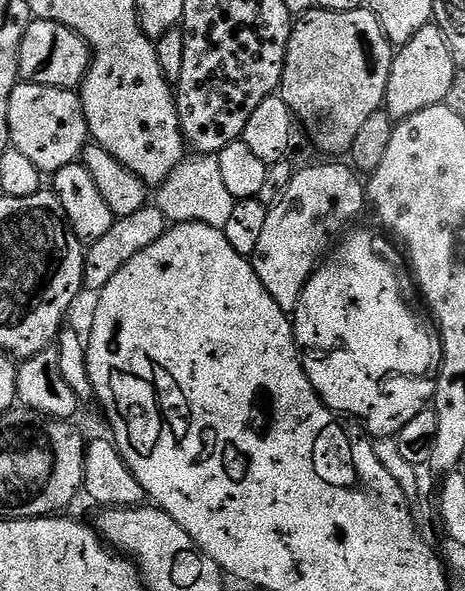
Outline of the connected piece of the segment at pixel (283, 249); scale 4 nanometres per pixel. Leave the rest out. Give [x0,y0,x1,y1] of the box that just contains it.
[249,162,365,314]

